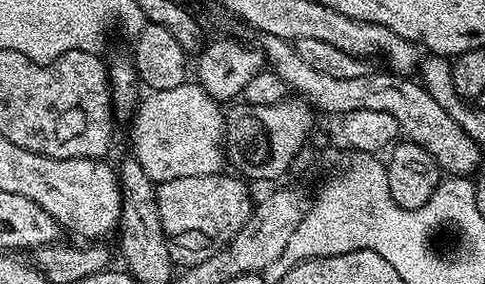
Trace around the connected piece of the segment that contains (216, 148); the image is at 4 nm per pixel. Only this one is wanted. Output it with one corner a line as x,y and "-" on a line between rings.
185,83
170,91
149,92
130,118
131,156
153,183
219,173
225,168
226,113
197,83

